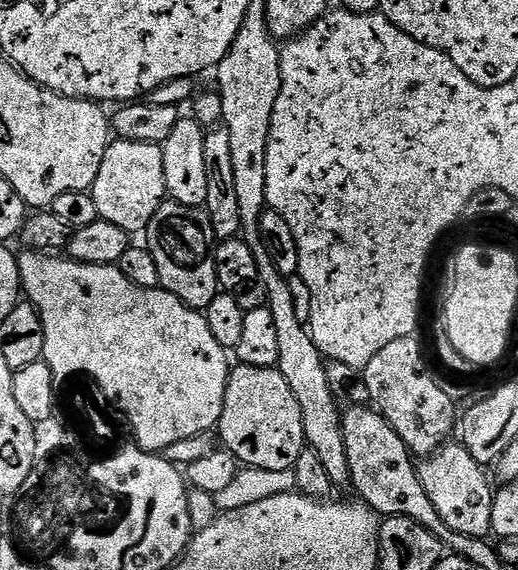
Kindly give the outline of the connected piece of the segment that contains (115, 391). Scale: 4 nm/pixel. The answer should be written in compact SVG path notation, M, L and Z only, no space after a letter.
M29 250L19 251L17 257L25 299L34 305L44 326L42 359L58 376L66 376L74 368L94 372L102 380L102 388L130 412L130 420L134 420L134 428L142 436L141 451L162 454L172 442L217 429L232 364L226 361L227 349L212 338L212 330L208 330L208 322L199 309L189 308L161 286L141 288L136 282L128 282L113 264L85 264L62 254Z

